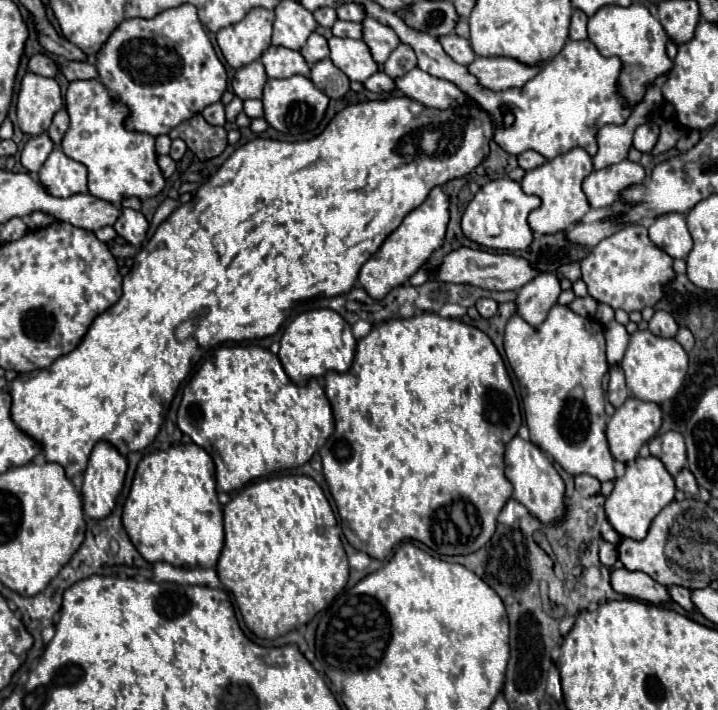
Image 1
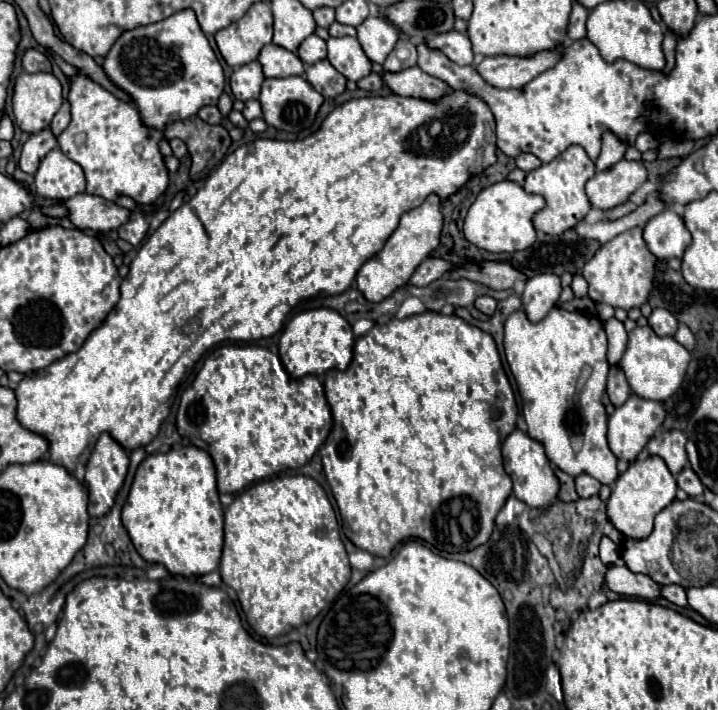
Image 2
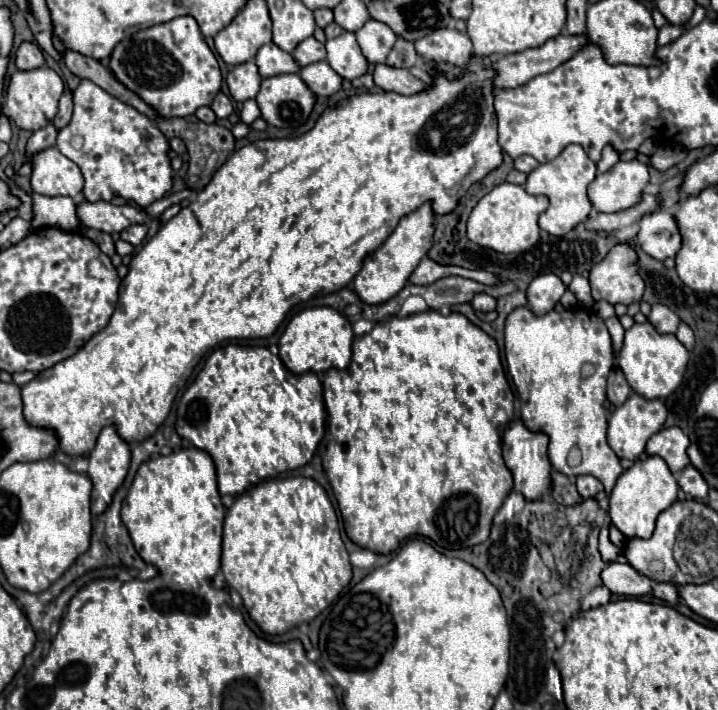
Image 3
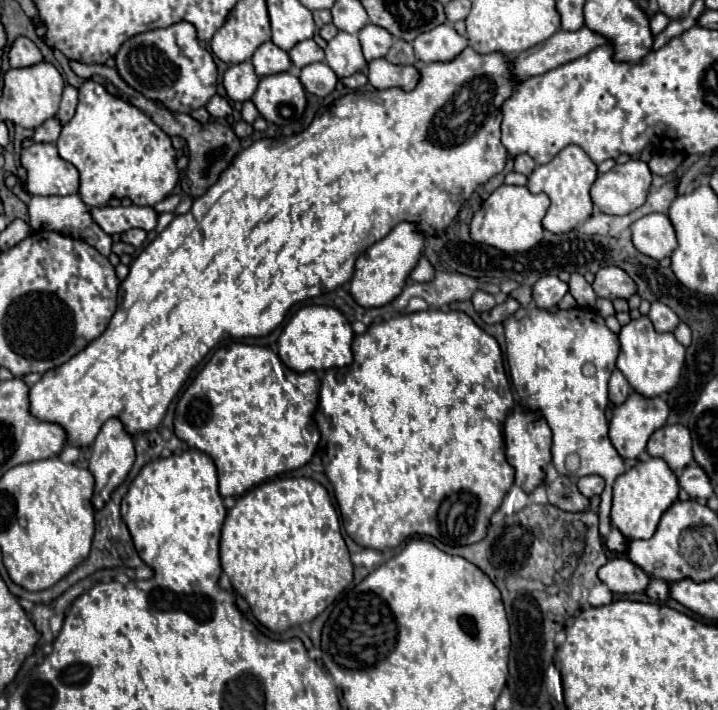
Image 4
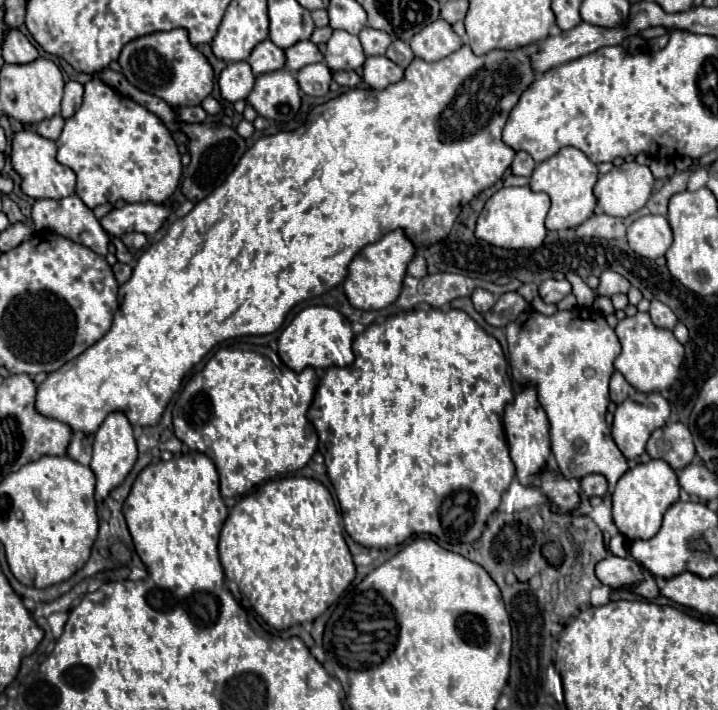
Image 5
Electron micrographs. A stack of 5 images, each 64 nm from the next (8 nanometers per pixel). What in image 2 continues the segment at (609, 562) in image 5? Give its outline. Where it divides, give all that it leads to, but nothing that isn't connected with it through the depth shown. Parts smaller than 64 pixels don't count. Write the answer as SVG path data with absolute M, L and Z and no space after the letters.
M610 566L606 572L606 586L620 596L634 596L654 600L660 596L660 586L644 574L628 570L628 566Z

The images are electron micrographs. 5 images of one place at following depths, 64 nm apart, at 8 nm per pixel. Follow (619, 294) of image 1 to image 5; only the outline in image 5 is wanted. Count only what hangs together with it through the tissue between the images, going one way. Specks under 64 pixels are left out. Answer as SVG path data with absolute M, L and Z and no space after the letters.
M604 272L600 276L600 288L598 288L598 294L602 296L612 296L612 294L618 294L618 292L628 292L630 284L628 280L624 280L624 276L616 274L616 272Z

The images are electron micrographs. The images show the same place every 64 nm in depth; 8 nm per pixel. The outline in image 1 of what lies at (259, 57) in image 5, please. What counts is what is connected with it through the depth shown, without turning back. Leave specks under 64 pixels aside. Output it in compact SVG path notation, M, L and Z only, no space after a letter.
M268 46L268 50L262 54L262 64L266 68L268 78L288 78L288 76L308 76L310 66L302 58L300 52L288 50L284 46Z

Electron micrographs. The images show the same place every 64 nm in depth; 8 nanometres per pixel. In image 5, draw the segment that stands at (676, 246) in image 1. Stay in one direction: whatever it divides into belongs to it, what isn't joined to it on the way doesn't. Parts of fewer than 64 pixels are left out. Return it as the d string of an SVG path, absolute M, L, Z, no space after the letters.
M642 216L628 226L630 248L644 258L660 258L672 244L672 230L664 216Z

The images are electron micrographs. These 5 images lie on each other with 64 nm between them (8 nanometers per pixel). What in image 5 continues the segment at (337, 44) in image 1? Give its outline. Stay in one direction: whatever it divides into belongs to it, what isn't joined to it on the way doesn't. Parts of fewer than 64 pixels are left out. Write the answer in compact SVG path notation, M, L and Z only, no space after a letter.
M334 30L326 44L326 64L330 70L358 70L364 64L364 52L358 36L346 30Z

